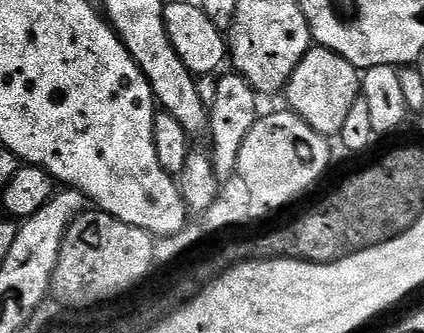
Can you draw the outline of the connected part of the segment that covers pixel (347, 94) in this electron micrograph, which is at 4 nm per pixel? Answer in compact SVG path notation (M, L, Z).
M312 46L300 58L296 70L292 70L292 78L286 83L284 97L289 111L296 113L312 130L327 138L337 137L344 121L352 111L352 105L360 99L362 78L359 69L352 66L340 54L327 48Z

